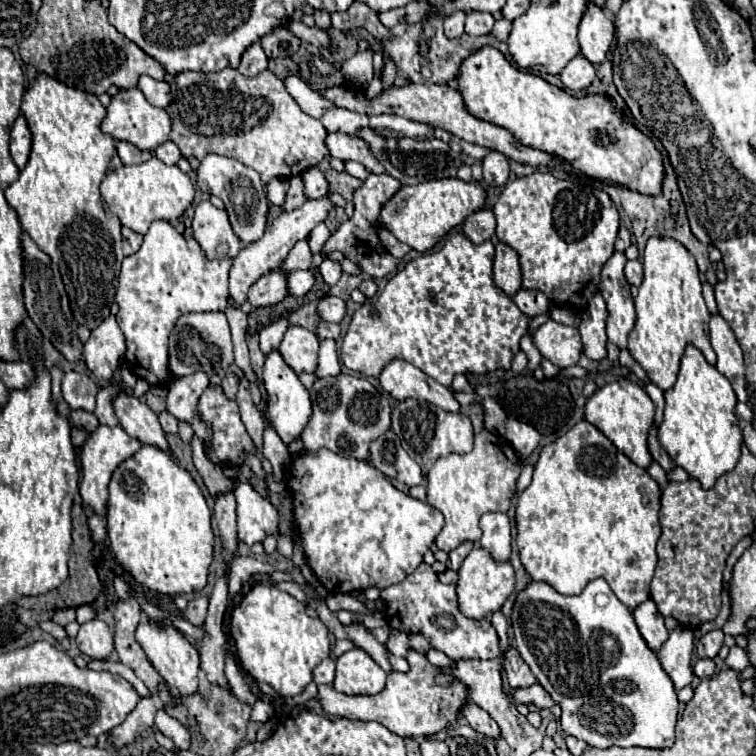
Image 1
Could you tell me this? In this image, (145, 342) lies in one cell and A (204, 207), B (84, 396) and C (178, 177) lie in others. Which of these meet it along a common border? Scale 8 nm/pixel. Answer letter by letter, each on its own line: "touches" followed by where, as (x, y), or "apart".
A: touches (204, 253)
B: apart
C: touches (158, 220)

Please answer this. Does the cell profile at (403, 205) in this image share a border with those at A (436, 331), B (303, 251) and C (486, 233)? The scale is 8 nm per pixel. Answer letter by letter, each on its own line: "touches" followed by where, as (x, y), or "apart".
A: touches (449, 234)
B: apart
C: touches (469, 215)

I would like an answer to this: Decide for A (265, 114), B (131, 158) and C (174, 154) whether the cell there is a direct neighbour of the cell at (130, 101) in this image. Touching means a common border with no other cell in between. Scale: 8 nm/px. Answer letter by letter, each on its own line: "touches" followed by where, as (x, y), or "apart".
A: touches (170, 122)
B: touches (135, 145)
C: touches (159, 145)

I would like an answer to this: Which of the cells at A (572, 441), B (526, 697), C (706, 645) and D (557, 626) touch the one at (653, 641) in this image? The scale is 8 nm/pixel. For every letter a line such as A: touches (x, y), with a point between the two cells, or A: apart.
A: touches (640, 603)
B: apart
C: apart
D: touches (641, 633)

